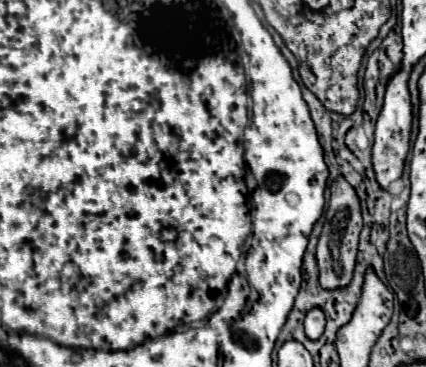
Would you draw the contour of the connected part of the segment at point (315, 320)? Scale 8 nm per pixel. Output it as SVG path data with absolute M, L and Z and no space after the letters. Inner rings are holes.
M312 307L312 309L306 313L306 319L304 319L306 335L308 335L310 339L318 339L318 337L324 333L324 325L326 325L326 319L324 319L322 309Z

